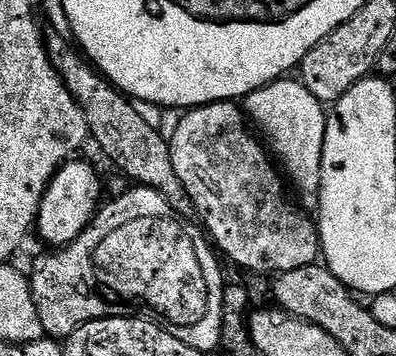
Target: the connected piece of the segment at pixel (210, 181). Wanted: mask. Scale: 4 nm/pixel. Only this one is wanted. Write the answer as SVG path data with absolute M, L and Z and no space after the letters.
M232 101L205 103L202 107L191 108L185 114L188 116L177 125L176 132L170 135L174 171L178 173L179 180L196 207L196 214L207 238L223 258L225 255L230 262L237 263L244 273L267 277L281 271L302 269L302 265L310 265L321 258L317 224L313 216L312 219L308 216L311 214L307 210L288 200L289 188L277 164L270 158L265 144L255 134L252 136L248 132L249 120L245 112L236 107L239 106Z

